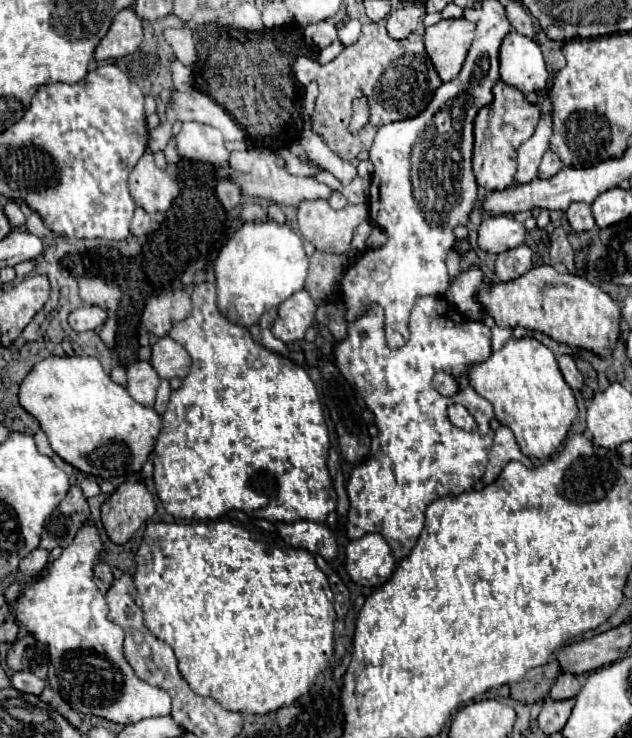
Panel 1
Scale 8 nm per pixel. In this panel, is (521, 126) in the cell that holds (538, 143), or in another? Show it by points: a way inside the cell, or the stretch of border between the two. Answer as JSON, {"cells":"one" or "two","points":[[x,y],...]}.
{"cells":"two","points":[[516,183],[517,152],[522,143],[525,143],[534,134],[536,125],[541,117],[538,104]]}

